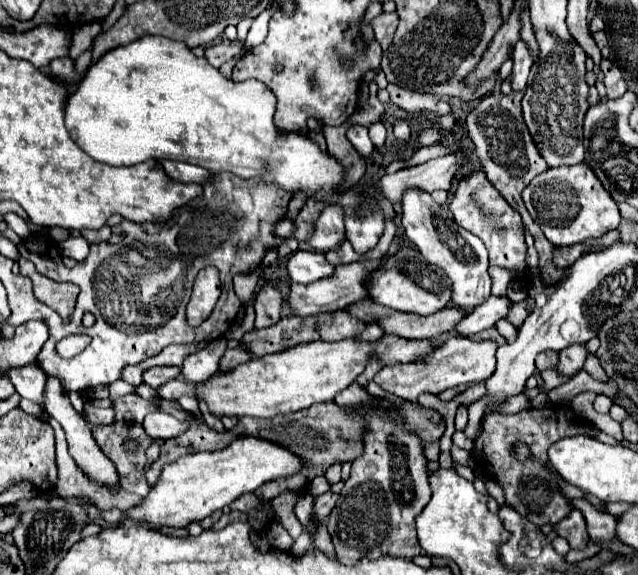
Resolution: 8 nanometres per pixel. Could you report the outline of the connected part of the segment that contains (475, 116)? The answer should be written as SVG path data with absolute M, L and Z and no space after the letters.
M494 91L492 95L486 95L486 99L476 101L476 107L468 113L466 127L468 127L468 135L474 143L474 153L476 153L478 161L482 163L482 167L486 171L486 177L498 189L498 193L508 201L508 205L520 213L524 227L534 235L534 247L540 255L540 265L538 265L540 267L540 277L542 277L542 283L548 287L548 285L558 283L558 279L564 277L566 269L558 269L552 263L550 241L542 235L540 227L534 225L534 219L530 219L530 213L526 211L524 201L522 201L524 187L536 175L544 173L548 169L548 165L542 159L526 123L522 119L520 101L522 101L522 95L514 95L514 93L512 95L502 95L502 93Z

